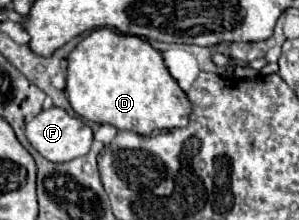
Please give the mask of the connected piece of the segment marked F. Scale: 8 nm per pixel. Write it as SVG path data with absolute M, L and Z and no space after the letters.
M51 108L51 110L43 110L39 116L35 116L25 130L25 136L29 140L29 144L49 162L69 162L73 158L85 156L91 148L93 142L93 132L91 128L77 116L69 116L65 110L61 108Z

